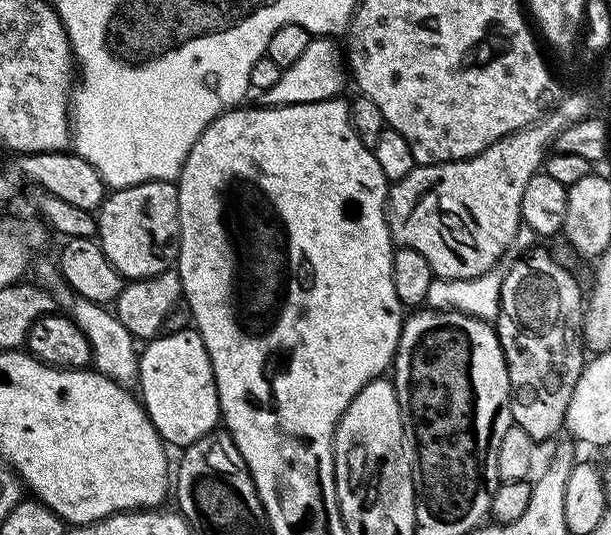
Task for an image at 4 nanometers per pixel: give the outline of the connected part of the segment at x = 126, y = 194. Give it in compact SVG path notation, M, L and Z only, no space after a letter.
M147 181L137 185L124 185L117 193L109 192L96 213L96 232L106 259L125 279L153 277L173 268L180 251L180 208L178 188L171 181Z

